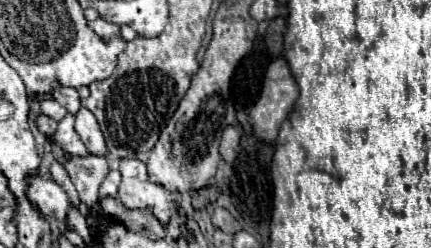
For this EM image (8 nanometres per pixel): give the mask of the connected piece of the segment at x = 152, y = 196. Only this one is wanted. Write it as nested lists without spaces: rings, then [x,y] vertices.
[[[130,157],[120,161],[120,173],[122,173],[122,183],[118,189],[118,199],[128,207],[128,209],[150,209],[162,225],[170,221],[170,193],[148,179],[148,169],[146,163]]]

